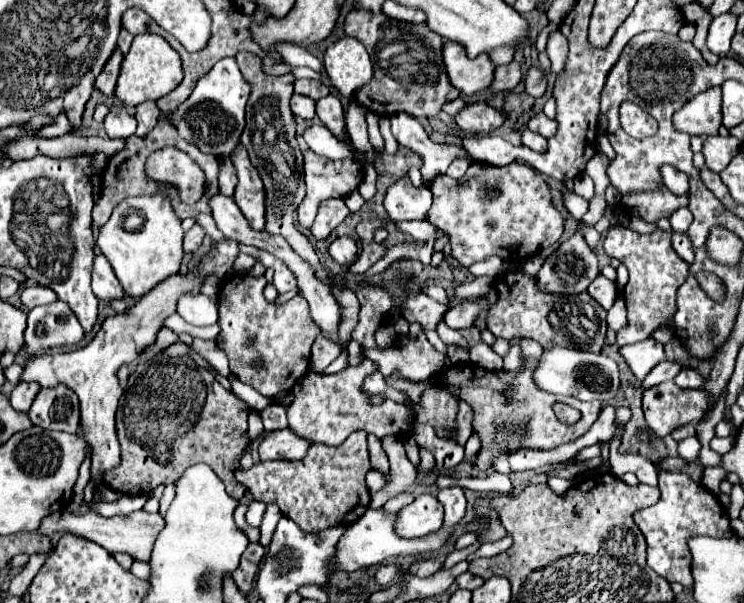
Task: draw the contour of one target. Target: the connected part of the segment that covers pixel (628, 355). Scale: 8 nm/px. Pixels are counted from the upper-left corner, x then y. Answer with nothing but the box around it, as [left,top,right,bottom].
[621,338,665,380]

